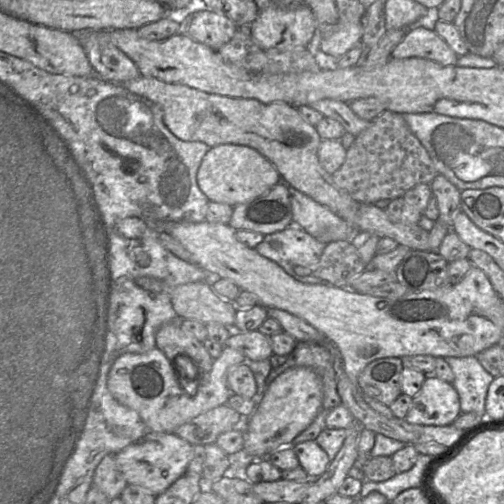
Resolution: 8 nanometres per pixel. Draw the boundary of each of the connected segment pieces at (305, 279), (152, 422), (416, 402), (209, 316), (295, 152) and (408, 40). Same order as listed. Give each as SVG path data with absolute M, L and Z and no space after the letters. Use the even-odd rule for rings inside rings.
M291 223L282 231L264 235L261 243L254 249L262 256L274 261L281 266L295 280L306 284L327 284L325 281L315 276L320 257L326 244L318 241L307 233L304 229ZM302 266L311 271L309 275L299 275L296 268Z
M228 346L222 348L221 355L213 360L209 372L202 374L194 395L188 395L180 386L175 365L157 347L137 354L125 353L114 362L108 376L108 388L113 397L122 405L136 411L149 431L174 433L176 428L198 415L227 403L231 391L227 385L228 373L239 364L245 363L245 356Z
M431 374L426 375L404 419L411 424L446 426L461 413L459 395L452 383Z
M150 276L136 279L136 284L150 292L167 293L179 320L196 320L203 324L218 322L229 328L235 322L237 307L220 297L208 281L198 281L175 287Z
M142 75L121 85L131 93L159 105L163 111L164 124L177 138L201 141L210 148L220 144L250 146L266 157L290 186L355 227L355 215L360 203L337 187L332 175L320 165L318 147L322 138L316 128L303 119L296 107L285 102L263 103L257 99L210 94Z
M420 23L409 28L391 52L391 58L411 57L428 59L444 66L456 65L458 59L458 55L428 23Z

